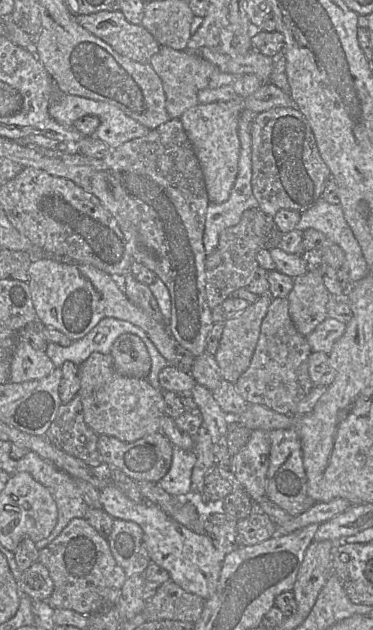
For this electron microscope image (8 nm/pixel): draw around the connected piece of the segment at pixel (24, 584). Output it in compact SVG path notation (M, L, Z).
M40 561L23 571L18 582L21 595L28 596L32 600L47 601L54 589L49 571Z

